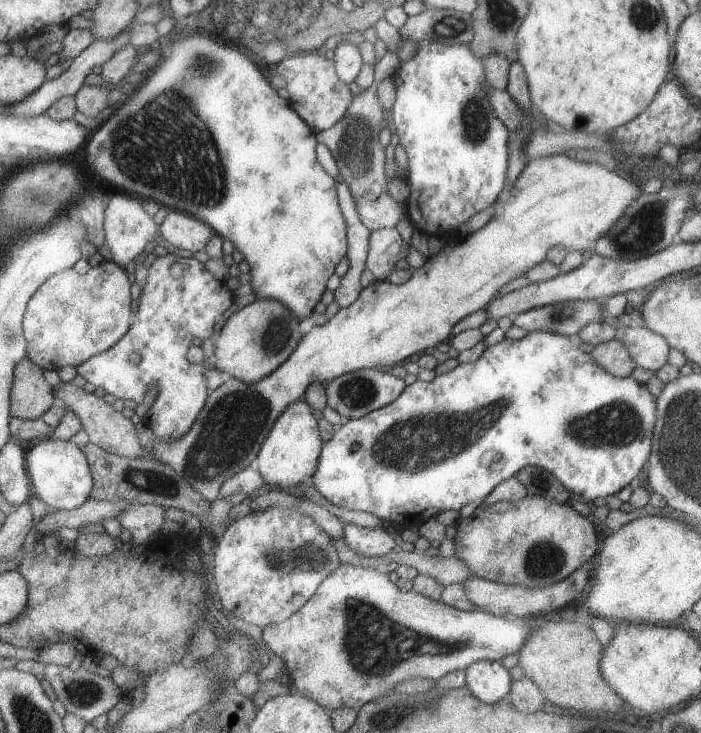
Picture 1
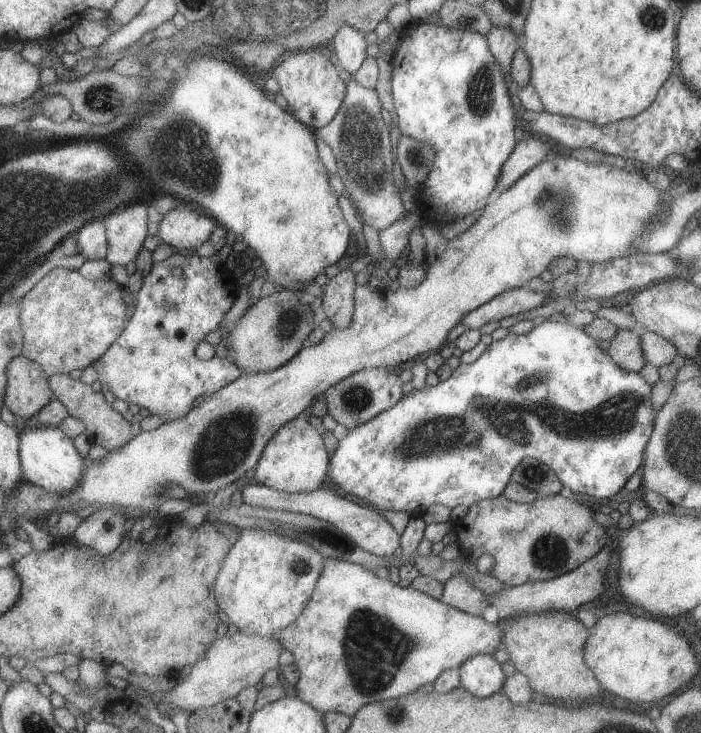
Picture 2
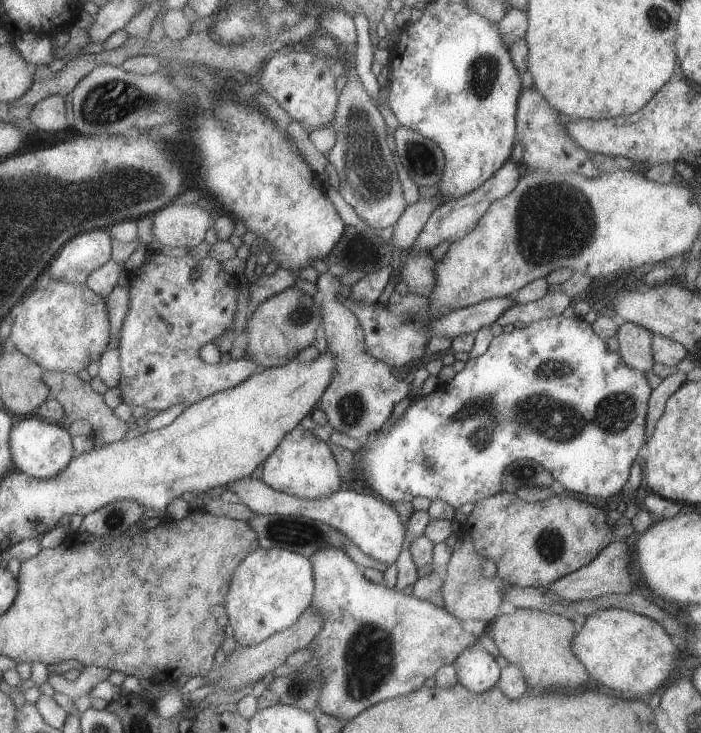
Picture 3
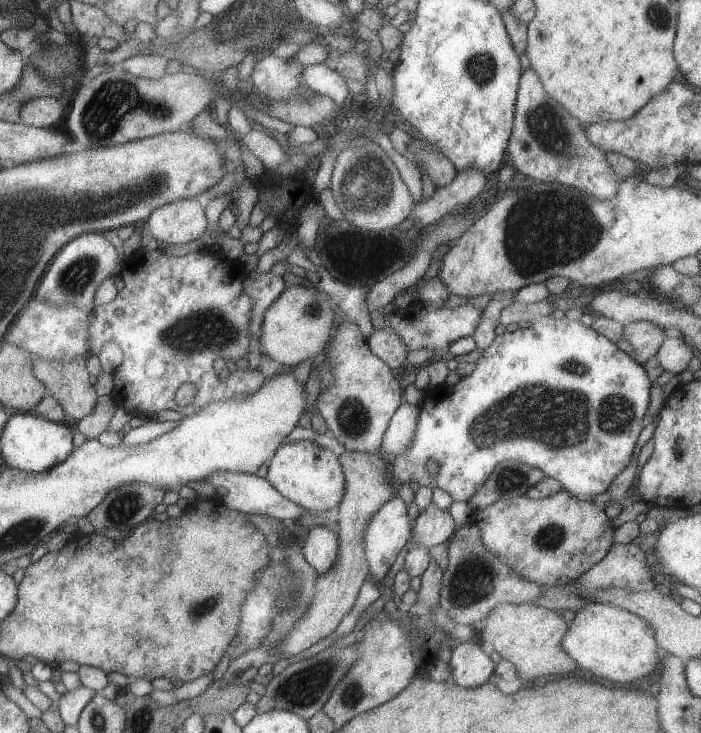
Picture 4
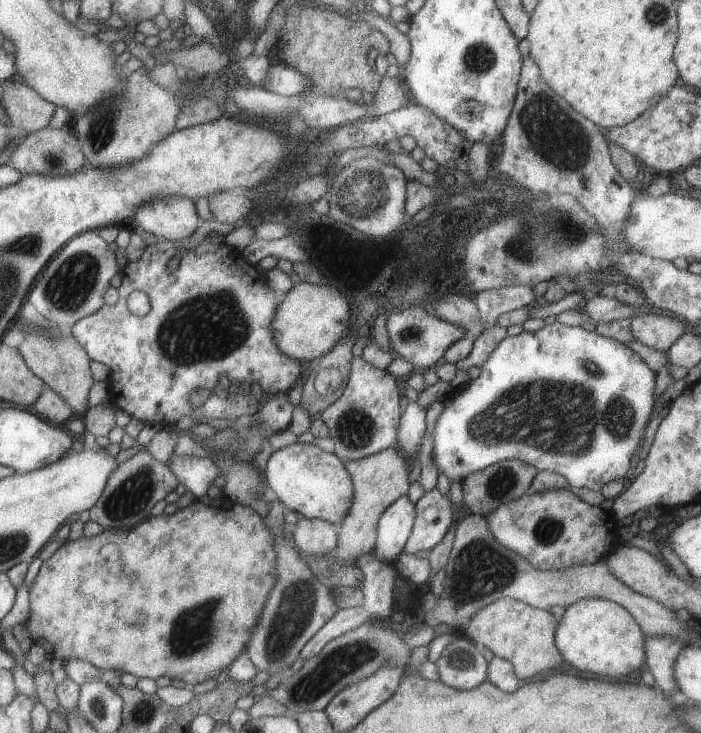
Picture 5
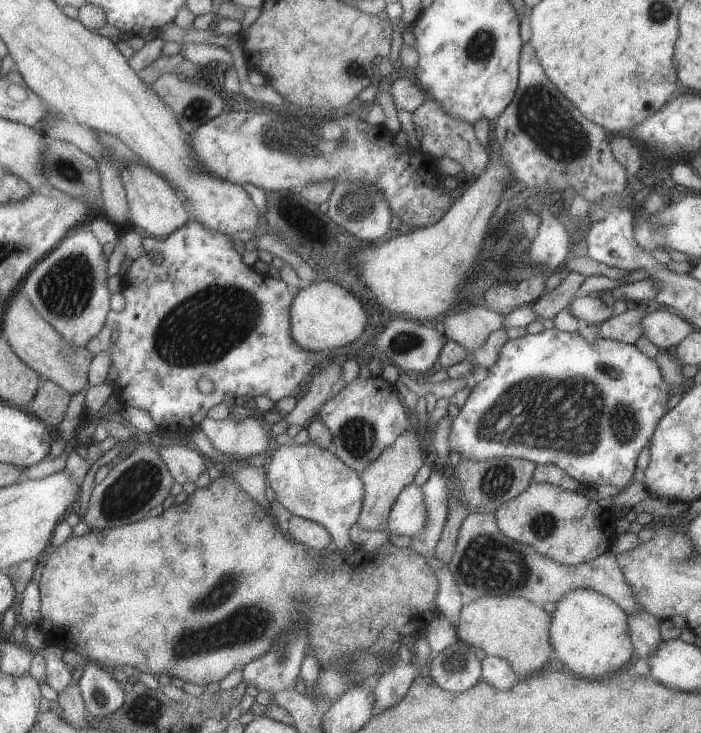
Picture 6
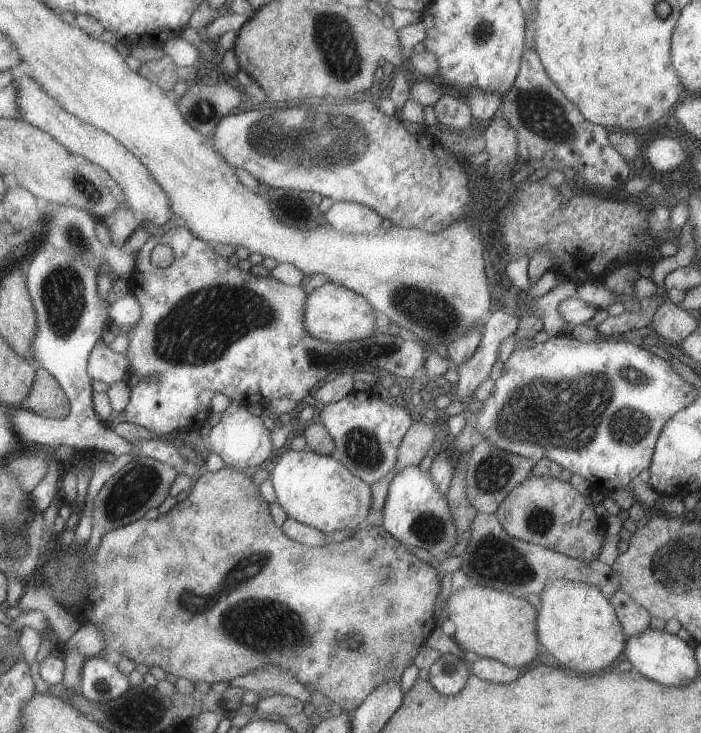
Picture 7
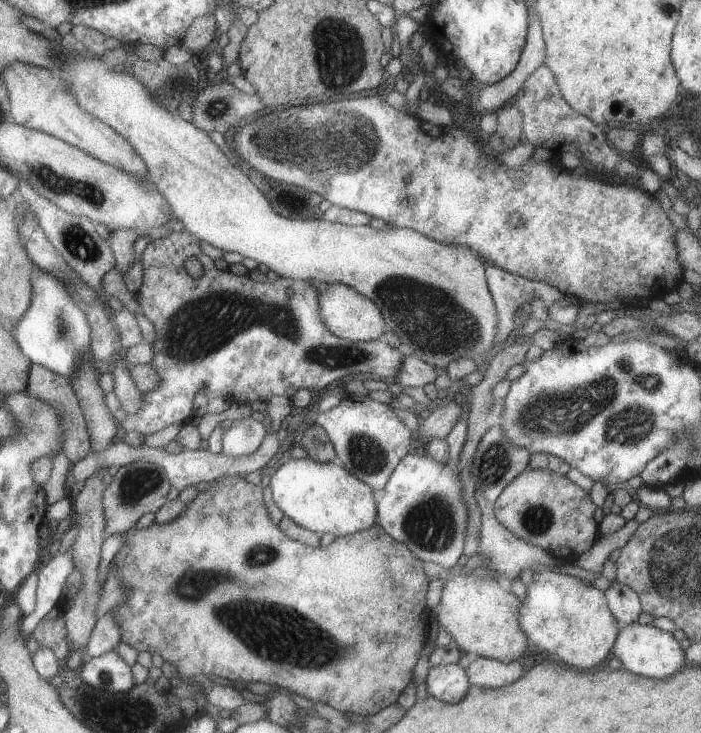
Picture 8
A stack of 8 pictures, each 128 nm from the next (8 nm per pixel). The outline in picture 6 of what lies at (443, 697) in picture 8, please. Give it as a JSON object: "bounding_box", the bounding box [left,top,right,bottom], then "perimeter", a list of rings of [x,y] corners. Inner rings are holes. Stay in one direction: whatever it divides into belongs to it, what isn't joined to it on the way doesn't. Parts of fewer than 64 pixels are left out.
{"bounding_box":[427,641,480,692],"perimeter":[[[454,641],[446,648],[436,653],[429,660],[429,670],[427,675],[431,680],[447,692],[463,692],[473,686],[480,679],[480,661],[475,658],[474,648],[463,641]]]}

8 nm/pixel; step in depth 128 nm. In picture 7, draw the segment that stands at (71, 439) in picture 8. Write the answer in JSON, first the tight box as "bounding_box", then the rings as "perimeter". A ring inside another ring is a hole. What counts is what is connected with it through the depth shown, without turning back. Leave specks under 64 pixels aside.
{"bounding_box":[23,367,69,420],"perimeter":[[[35,367],[34,379],[23,402],[23,408],[46,419],[63,420],[69,414],[69,401],[63,390],[47,370]]]}

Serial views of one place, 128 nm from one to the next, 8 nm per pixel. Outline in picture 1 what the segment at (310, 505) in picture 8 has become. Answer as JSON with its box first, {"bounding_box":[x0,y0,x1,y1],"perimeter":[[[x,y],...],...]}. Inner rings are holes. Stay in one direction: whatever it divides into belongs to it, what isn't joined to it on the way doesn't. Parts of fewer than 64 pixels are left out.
{"bounding_box":[254,399,323,490],"perimeter":[[[302,399],[293,400],[273,422],[254,461],[254,466],[263,478],[265,489],[286,490],[299,482],[309,481],[314,476],[321,446],[323,442],[318,422],[313,418],[309,404]]]}

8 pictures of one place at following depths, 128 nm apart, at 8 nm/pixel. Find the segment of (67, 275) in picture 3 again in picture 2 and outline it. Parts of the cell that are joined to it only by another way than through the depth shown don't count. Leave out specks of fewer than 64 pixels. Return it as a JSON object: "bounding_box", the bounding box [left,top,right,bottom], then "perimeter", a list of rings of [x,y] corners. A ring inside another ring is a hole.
{"bounding_box":[76,219,107,260],"perimeter":[[[102,219],[85,222],[76,234],[76,254],[83,256],[84,260],[105,259],[107,242]]]}

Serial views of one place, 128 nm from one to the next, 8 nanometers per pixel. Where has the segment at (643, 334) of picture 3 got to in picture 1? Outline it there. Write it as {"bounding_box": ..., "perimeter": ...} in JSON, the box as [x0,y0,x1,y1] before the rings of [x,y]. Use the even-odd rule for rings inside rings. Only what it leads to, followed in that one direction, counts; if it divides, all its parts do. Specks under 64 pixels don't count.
{"bounding_box":[589,337,636,378],"perimeter":[[[616,337],[609,342],[595,345],[589,352],[593,362],[601,366],[605,372],[609,372],[615,378],[629,377],[636,367],[629,358],[625,346]]]}

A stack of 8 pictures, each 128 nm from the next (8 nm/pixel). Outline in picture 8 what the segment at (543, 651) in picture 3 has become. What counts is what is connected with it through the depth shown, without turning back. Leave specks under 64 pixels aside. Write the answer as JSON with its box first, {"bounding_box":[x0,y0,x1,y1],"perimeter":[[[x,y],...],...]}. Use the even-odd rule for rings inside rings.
{"bounding_box":[432,573,528,663],"perimeter":[[[455,573],[444,581],[441,599],[432,612],[432,618],[449,634],[462,654],[509,663],[525,653],[528,643],[519,626],[519,606],[521,600],[503,583],[488,576]]]}

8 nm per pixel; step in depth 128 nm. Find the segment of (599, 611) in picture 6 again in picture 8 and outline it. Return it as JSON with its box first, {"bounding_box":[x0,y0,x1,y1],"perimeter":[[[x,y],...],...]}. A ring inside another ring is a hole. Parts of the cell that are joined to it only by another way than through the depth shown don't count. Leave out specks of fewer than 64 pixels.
{"bounding_box":[519,571,620,670],"perimeter":[[[552,571],[534,574],[526,579],[525,598],[519,606],[519,626],[525,632],[528,642],[534,644],[534,647],[541,648],[549,654],[555,654],[561,662],[579,670],[589,670],[603,662],[613,650],[617,632],[620,631],[618,623],[607,607],[603,591],[587,581]]]}

